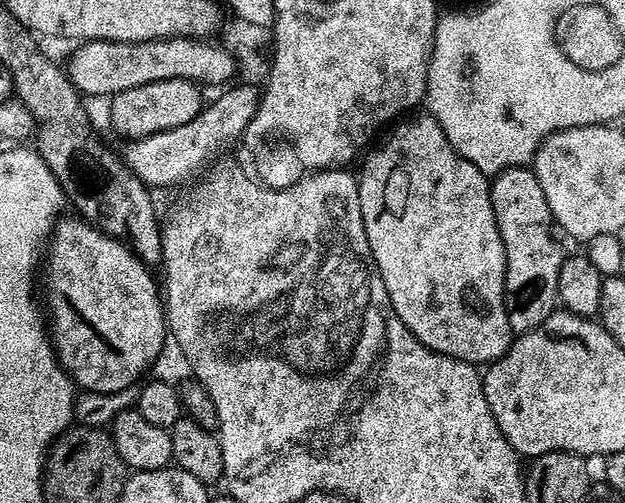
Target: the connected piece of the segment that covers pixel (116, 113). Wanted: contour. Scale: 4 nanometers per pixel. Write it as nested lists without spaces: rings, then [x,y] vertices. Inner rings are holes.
[[[180,78],[148,82],[148,86],[115,92],[108,100],[110,124],[120,135],[126,136],[127,141],[148,138],[160,131],[174,130],[176,126],[182,126],[200,115],[204,107],[202,92],[203,89],[194,81]]]

